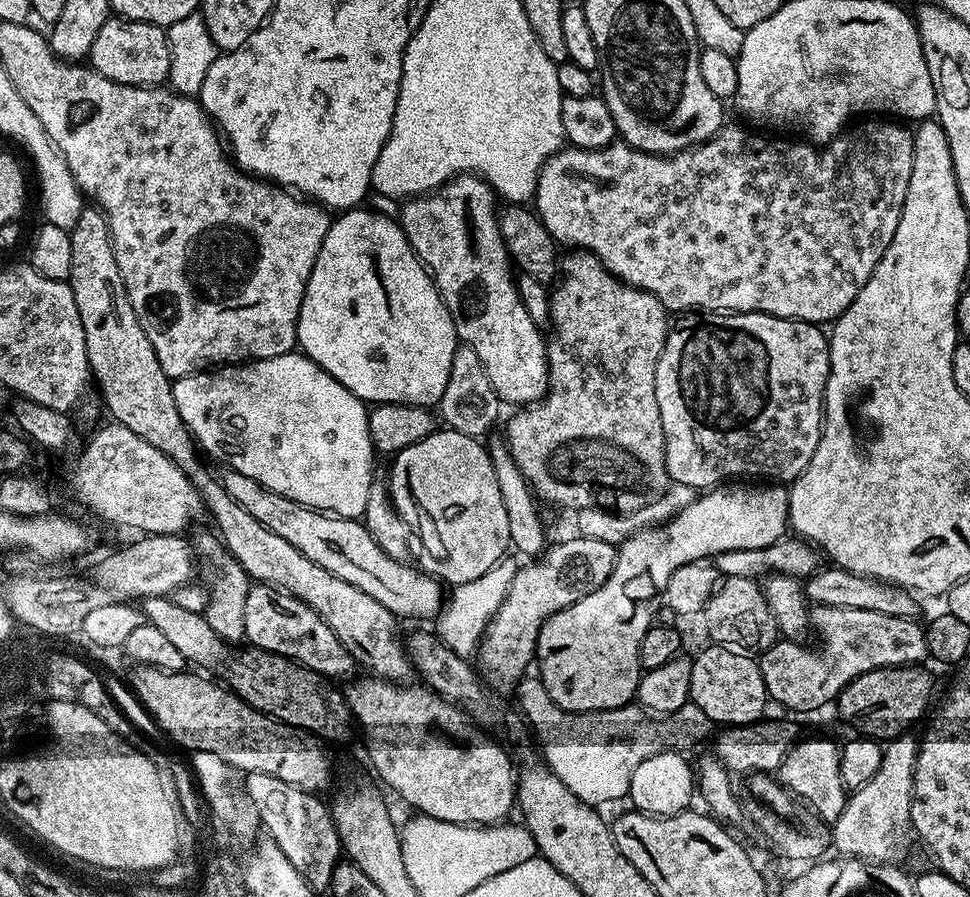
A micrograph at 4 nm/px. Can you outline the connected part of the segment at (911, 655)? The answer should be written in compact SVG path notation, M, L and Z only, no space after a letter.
M811 605L810 616L813 621L824 624L824 660L816 652L804 648L803 643L795 640L777 639L775 645L759 653L758 663L762 682L768 691L769 701L774 705L781 704L792 712L816 712L833 703L844 687L855 676L866 674L870 670L879 668L901 668L904 664L919 665L929 659L925 629L915 619L907 616L891 616L870 610L854 610L842 606Z

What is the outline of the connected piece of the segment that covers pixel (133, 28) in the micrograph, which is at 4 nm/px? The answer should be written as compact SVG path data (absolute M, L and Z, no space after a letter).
M109 18L102 26L102 30L98 30L98 36L94 38L87 59L91 67L108 80L119 84L133 84L139 88L160 86L167 81L170 70L168 33L159 24Z

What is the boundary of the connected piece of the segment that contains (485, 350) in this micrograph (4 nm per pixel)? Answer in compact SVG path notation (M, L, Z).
M475 174L452 177L431 194L409 198L399 205L398 223L406 234L416 257L436 282L444 304L452 312L452 321L460 344L468 344L482 358L486 378L505 405L527 406L544 399L548 390L548 352L546 336L536 327L516 289L514 265L502 242L498 219L498 197L484 179Z

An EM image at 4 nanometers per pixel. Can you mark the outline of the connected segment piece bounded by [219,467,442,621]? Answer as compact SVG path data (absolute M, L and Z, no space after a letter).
M225 467L223 471L219 473L219 477L226 494L230 494L230 498L234 498L234 502L238 502L238 506L243 506L257 522L262 522L262 526L266 526L266 530L270 530L270 534L278 534L278 538L286 538L286 542L290 542L290 546L294 546L294 550L306 554L306 558L310 558L310 562L322 566L322 570L330 570L330 574L334 574L334 578L342 578L342 582L350 582L350 586L358 586L358 590L362 590L362 594L370 594L370 598L374 598L374 602L382 602L382 606L386 606L386 610L390 610L397 618L417 616L420 620L429 619L428 621L431 621L439 616L442 607L441 581L427 571L424 573L419 572L416 568L411 568L411 563L390 558L374 542L374 538L368 532L368 527L359 519L318 512L316 509L302 506L282 494L274 494L274 490L254 482L254 478L246 478L246 474L238 474L238 470Z

